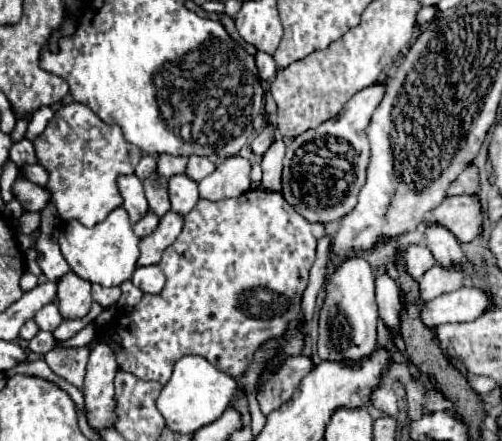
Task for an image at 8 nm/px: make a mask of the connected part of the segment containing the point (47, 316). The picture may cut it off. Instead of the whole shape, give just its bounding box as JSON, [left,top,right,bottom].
[35,303,63,331]

